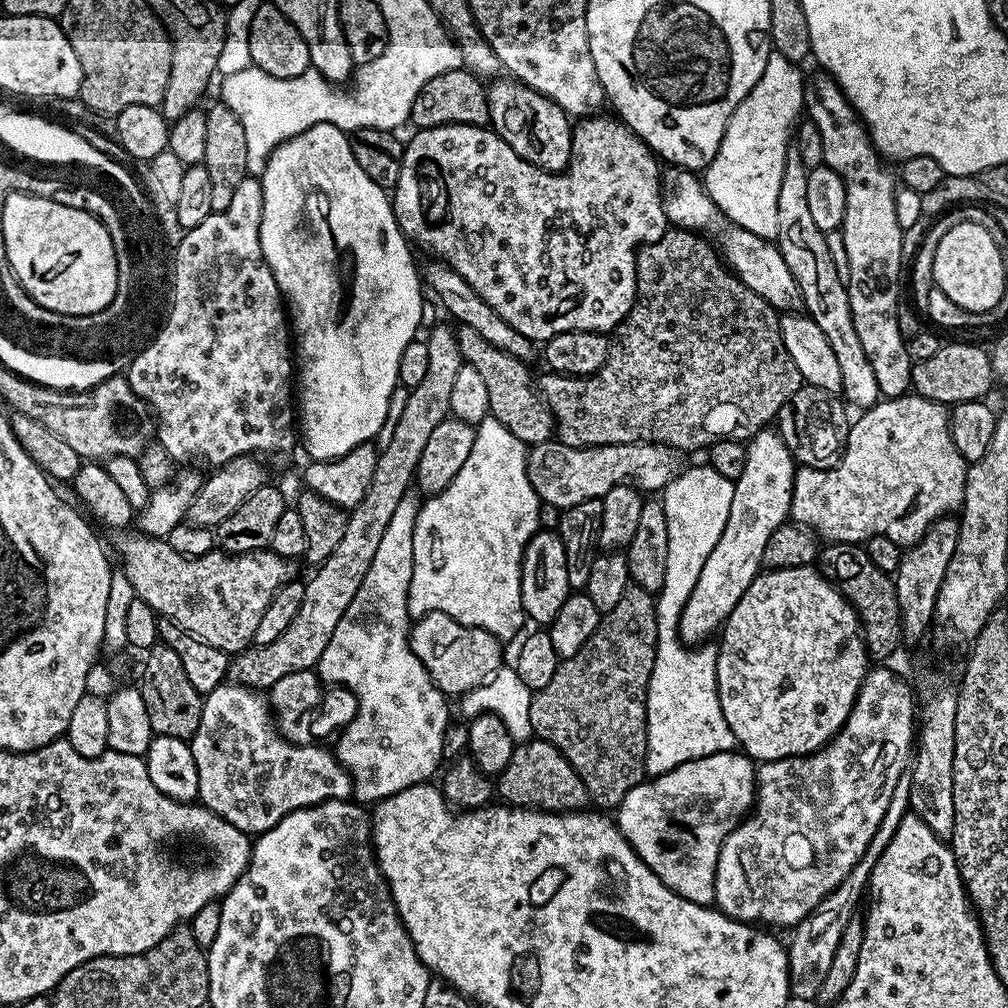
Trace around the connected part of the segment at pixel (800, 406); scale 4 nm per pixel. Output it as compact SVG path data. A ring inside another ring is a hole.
M804 384L785 402L778 417L778 431L797 465L832 468L838 463L848 443L850 415L847 411L849 409L839 395L815 388L812 384Z

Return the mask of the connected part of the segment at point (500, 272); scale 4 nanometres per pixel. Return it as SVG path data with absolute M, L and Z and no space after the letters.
M593 114L583 117L572 129L572 157L567 168L562 172L544 172L538 166L526 162L501 136L492 131L491 127L479 128L473 124L447 124L437 128L421 128L413 131L412 141L404 144L404 157L401 160L401 172L391 197L392 210L396 213L396 221L405 236L417 249L425 248L429 257L449 264L458 274L470 284L473 290L518 334L527 340L543 342L558 334L567 332L602 332L611 333L630 314L636 305L636 254L645 244L661 240L669 231L668 216L664 213L664 198L662 195L662 176L657 157L651 148L628 127L627 124L611 115Z

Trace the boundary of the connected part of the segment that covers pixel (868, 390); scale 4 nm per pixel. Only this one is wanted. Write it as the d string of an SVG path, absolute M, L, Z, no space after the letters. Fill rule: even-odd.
M795 146L789 147L782 170L782 187L778 189L776 240L780 253L786 258L786 266L790 266L790 274L794 274L798 282L807 315L811 316L814 322L818 322L822 334L830 338L830 347L834 349L834 355L838 358L838 366L842 366L840 392L843 399L853 409L856 407L856 410L863 410L871 408L881 399L878 378L874 378L870 358L866 358L866 350L862 350L862 342L854 330L848 289L835 268L835 258L830 254L825 233L818 230L818 226L814 226L814 217L810 214L810 198L806 198L809 171L802 162L800 151Z

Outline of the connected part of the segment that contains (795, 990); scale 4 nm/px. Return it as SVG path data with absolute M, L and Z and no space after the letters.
M905 774L898 778L898 786L894 786L894 794L890 797L890 806L886 806L886 814L882 814L882 822L874 834L874 838L868 844L868 849L864 852L864 857L860 859L850 874L846 874L843 882L837 886L830 895L822 898L818 906L810 913L807 918L795 925L792 936L792 944L787 945L788 950L788 987L791 995L800 1000L815 1001L818 990L822 988L822 982L830 971L830 961L834 958L834 950L838 950L838 938L846 930L846 926L854 919L852 912L856 908L856 903L861 903L862 897L866 892L866 885L882 850L890 846L890 838L894 838L894 830L902 822L902 818L909 815L910 809L910 782L911 775Z

